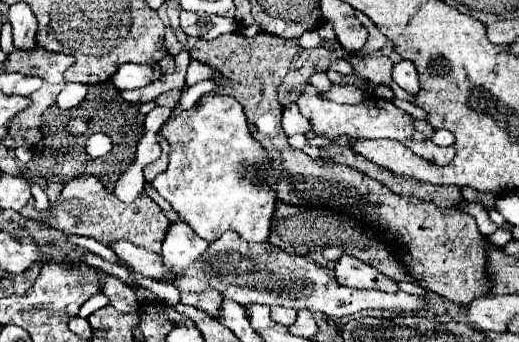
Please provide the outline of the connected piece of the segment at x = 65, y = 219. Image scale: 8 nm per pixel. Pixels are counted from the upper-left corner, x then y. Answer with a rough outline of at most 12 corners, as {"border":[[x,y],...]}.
{"border":[[92,175],[20,215],[106,247],[160,253],[168,217],[146,193],[122,203]]}

